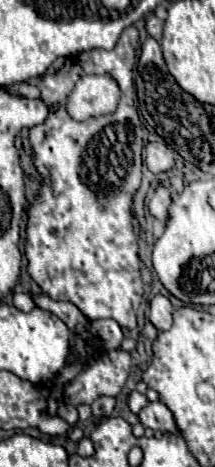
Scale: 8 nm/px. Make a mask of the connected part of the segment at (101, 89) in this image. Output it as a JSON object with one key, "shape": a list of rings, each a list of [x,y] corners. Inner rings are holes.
{"shape":[[[81,76],[69,96],[67,112],[75,120],[89,120],[113,114],[119,102],[121,90],[117,88],[117,80],[113,80],[113,76]]]}

